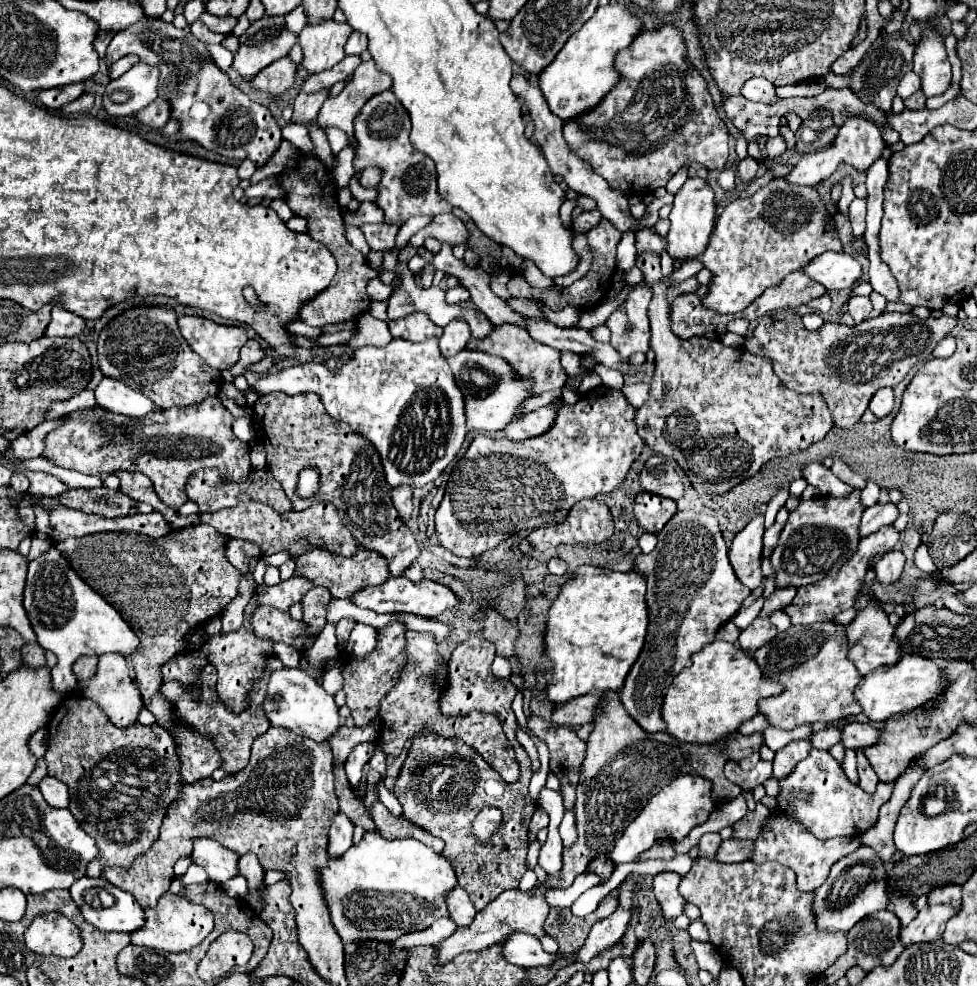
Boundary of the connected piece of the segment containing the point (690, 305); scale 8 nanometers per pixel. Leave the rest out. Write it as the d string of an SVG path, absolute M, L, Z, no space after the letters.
M695 293L681 295L671 303L671 329L679 339L721 339L727 333L727 323L731 319L735 319L735 315L719 315L717 311L703 307L701 297Z

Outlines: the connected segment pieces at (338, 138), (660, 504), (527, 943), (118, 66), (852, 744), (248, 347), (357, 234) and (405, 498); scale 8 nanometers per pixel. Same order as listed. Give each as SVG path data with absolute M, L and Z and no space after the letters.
M327 127L325 133L327 133L327 139L334 155L337 155L341 149L345 149L349 145L349 139L343 131L339 131L335 127Z
M641 491L635 497L635 517L639 525L649 533L659 533L675 513L677 503L671 499L663 499L647 491Z
M513 933L503 945L503 959L519 967L541 967L551 965L559 959L555 953L547 953L541 941L527 933Z
M125 55L125 57L121 57L117 63L113 63L113 65L109 67L109 77L111 77L111 79L121 77L121 75L123 75L135 61L139 61L137 55Z
M859 721L845 723L843 725L843 745L849 749L865 749L877 743L879 731L881 729L873 727L871 723L859 723Z
M247 341L247 343L241 347L241 357L239 357L237 365L235 365L235 367L229 367L229 373L231 373L233 377L243 375L249 365L259 363L263 357L265 357L265 355L263 355L263 349L259 347L259 343L257 343L257 341Z
M345 223L345 231L347 231L349 243L351 243L355 249L363 251L363 255L367 255L367 253L369 253L369 245L367 245L365 235L363 235L362 231L358 227L349 225L349 223Z
M395 487L395 489L391 489L393 503L395 503L395 507L397 507L403 521L407 521L409 515L411 515L411 495L413 495L413 487Z

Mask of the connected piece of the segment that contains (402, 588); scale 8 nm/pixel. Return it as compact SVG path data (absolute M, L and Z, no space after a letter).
M391 576L383 585L365 587L363 591L355 593L355 595L351 597L351 603L355 603L357 607L375 611L375 613L411 613L411 615L435 619L435 617L439 617L445 609L455 607L459 601L457 601L455 593L449 591L449 589L447 589L445 585L441 585L441 583L433 583L433 581L413 583L405 576Z

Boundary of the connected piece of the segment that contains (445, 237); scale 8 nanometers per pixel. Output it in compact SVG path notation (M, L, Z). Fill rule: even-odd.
M443 213L443 215L437 215L427 227L419 229L411 239L409 243L419 247L423 245L423 241L427 237L435 237L437 241L445 241L449 245L459 245L459 243L467 243L467 229L463 225L461 219L457 219L453 213Z

